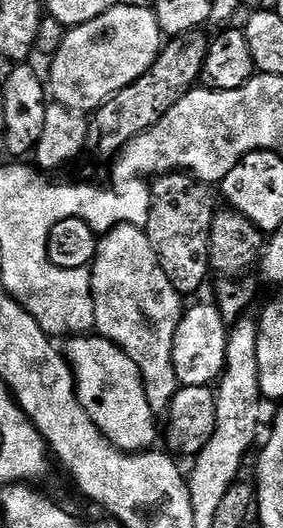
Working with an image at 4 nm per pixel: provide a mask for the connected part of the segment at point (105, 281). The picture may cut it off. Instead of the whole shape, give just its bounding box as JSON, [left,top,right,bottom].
[90,225,184,414]

